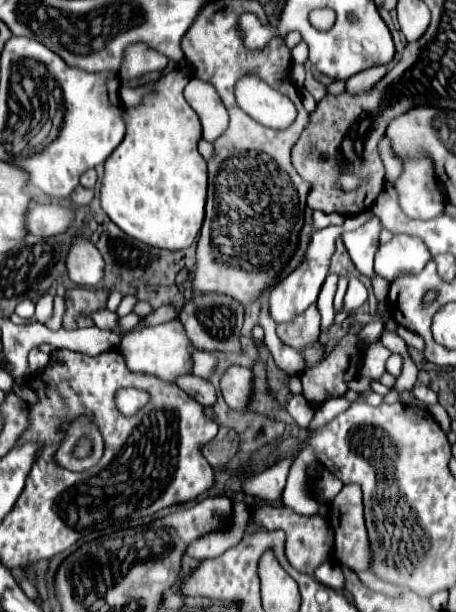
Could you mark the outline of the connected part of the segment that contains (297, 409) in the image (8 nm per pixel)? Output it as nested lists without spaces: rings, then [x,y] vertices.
[[[294,394],[294,396],[288,400],[286,410],[288,410],[288,414],[296,420],[296,424],[298,424],[300,428],[306,428],[308,422],[312,420],[312,412],[310,412],[308,400],[306,400],[302,394]]]

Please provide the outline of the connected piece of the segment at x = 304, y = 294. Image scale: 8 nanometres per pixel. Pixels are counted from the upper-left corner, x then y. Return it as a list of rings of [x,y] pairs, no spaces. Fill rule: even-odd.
[[[328,226],[324,230],[318,230],[312,236],[304,264],[300,268],[296,268],[294,272],[290,272],[284,280],[280,280],[280,284],[276,284],[276,288],[268,294],[268,312],[276,324],[292,322],[296,316],[304,314],[308,310],[308,306],[312,306],[316,302],[318,292],[320,292],[324,278],[328,274],[328,262],[334,252],[334,242],[338,240],[340,232],[344,232],[344,226]]]

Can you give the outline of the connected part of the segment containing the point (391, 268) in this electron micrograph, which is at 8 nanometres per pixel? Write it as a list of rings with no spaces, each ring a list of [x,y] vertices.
[[[394,234],[390,242],[378,246],[374,270],[392,282],[402,274],[418,274],[430,260],[426,244],[410,234]]]

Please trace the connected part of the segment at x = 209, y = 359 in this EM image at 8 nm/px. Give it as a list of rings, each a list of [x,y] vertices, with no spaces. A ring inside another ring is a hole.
[[[194,350],[194,374],[204,378],[204,380],[210,380],[212,374],[216,372],[216,364],[218,360],[212,356],[212,354],[206,354],[206,352],[196,352]]]

